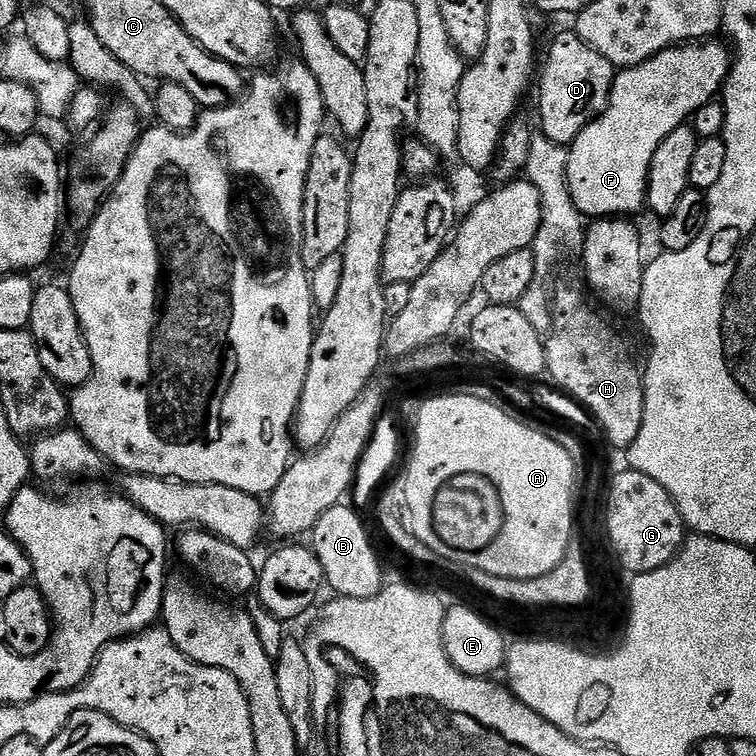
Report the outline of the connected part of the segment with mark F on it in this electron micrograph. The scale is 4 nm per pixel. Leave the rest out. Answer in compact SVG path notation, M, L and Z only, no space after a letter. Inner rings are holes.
M709 38L703 42L693 42L690 44L678 44L675 48L667 48L658 54L654 54L646 62L642 62L633 68L626 68L617 71L616 81L612 83L612 93L608 99L608 104L604 107L601 116L591 120L582 130L582 134L578 134L578 138L573 140L570 145L568 154L568 189L572 195L574 206L578 206L578 210L585 218L628 218L639 208L643 209L646 204L646 193L648 190L648 171L650 170L650 162L654 158L654 150L658 150L658 146L666 138L666 134L674 134L674 130L685 127L691 121L695 112L702 110L702 106L706 106L712 99L721 95L724 87L724 80L728 76L728 70L732 66L732 56L727 43L719 44L719 39Z

